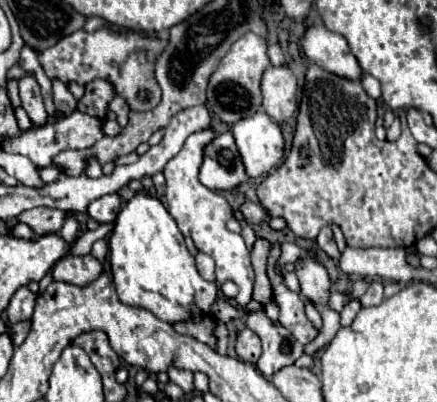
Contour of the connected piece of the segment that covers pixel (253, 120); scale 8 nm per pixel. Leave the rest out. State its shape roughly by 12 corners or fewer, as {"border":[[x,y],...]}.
{"border":[[264,111],[232,125],[246,175],[284,157],[284,137]]}

